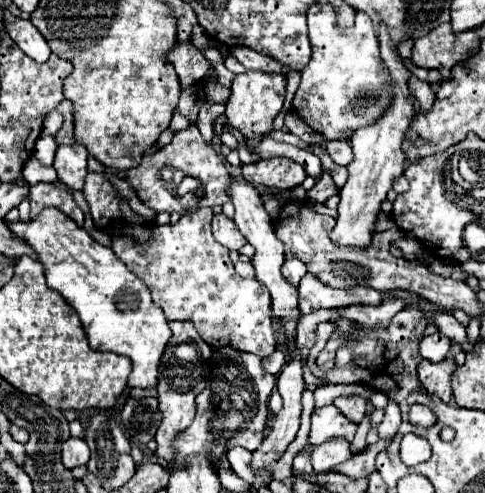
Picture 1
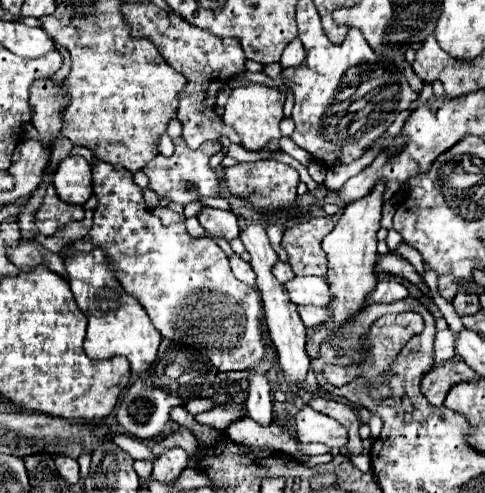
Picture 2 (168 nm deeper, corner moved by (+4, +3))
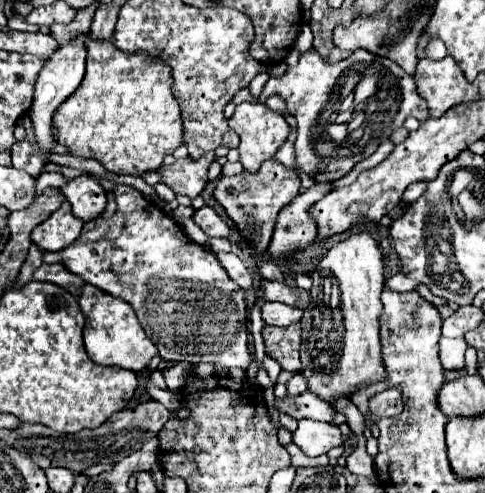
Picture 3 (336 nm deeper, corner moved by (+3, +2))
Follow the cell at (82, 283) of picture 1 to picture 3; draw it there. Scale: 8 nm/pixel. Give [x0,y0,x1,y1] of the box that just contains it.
[79,283,157,373]

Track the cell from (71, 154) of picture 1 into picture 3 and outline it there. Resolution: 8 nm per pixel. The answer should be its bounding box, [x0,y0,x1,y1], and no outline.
[61,175,107,221]

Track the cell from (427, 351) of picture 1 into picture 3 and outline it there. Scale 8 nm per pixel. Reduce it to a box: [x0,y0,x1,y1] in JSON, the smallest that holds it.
[439,337,467,369]

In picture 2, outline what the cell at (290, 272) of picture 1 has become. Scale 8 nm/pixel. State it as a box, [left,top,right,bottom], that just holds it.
[272,262,294,282]

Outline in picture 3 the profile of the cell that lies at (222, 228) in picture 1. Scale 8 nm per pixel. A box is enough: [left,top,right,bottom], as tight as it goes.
[193,207,231,237]

